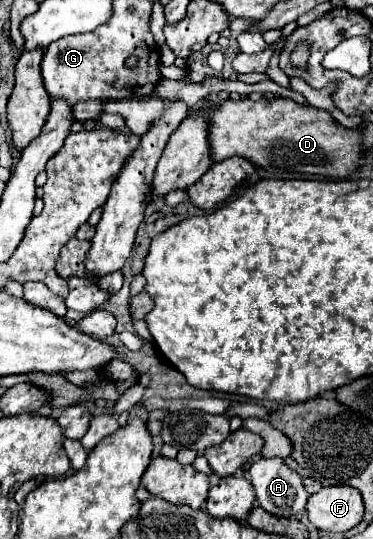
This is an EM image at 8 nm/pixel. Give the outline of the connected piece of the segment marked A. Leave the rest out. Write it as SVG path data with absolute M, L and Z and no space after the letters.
M261 458L259 462L253 462L249 468L249 478L257 494L257 504L277 518L295 518L301 516L307 504L309 494L303 488L303 478L295 474L281 458Z

